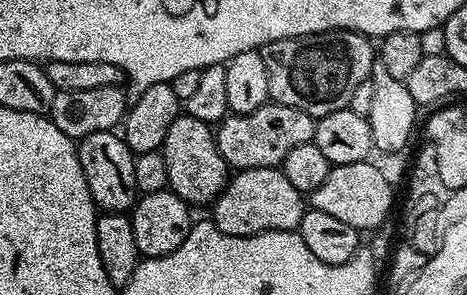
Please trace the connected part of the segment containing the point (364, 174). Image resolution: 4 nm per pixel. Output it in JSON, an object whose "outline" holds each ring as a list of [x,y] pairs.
{"outline":[[[367,160],[356,164],[331,166],[320,188],[308,195],[309,209],[328,212],[328,216],[337,218],[360,232],[384,225],[390,209],[394,206],[394,190],[390,187],[385,172],[372,163],[373,161]]]}

